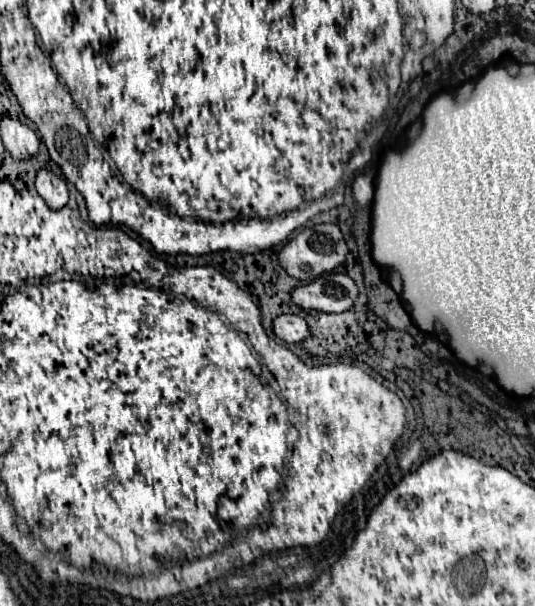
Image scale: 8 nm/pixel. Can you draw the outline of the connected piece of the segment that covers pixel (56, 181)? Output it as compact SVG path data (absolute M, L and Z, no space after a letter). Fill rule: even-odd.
M41 168L37 172L35 178L35 188L39 192L39 196L47 202L47 206L51 210L61 210L67 204L69 192L67 192L67 184L65 180L61 180L57 174L53 174L47 168Z

